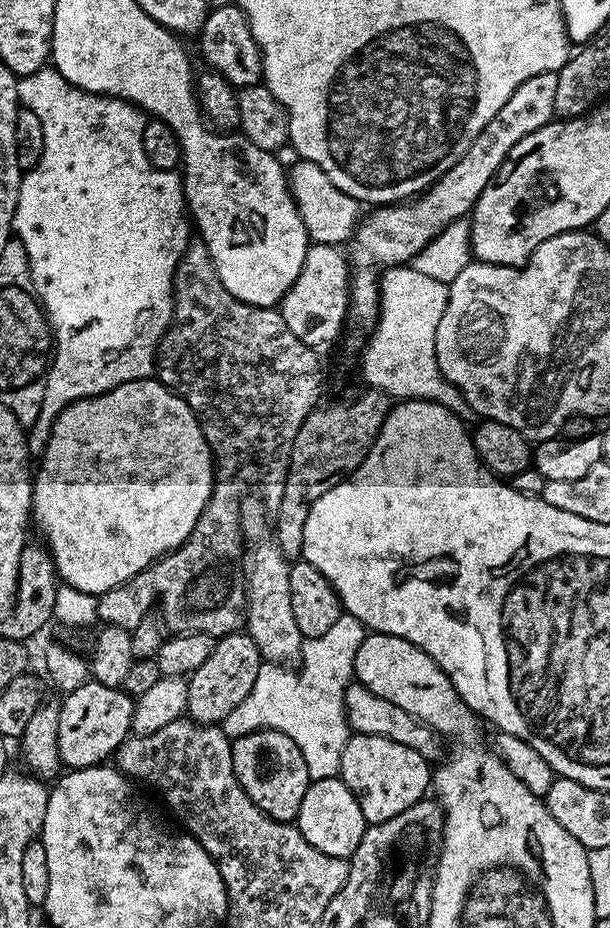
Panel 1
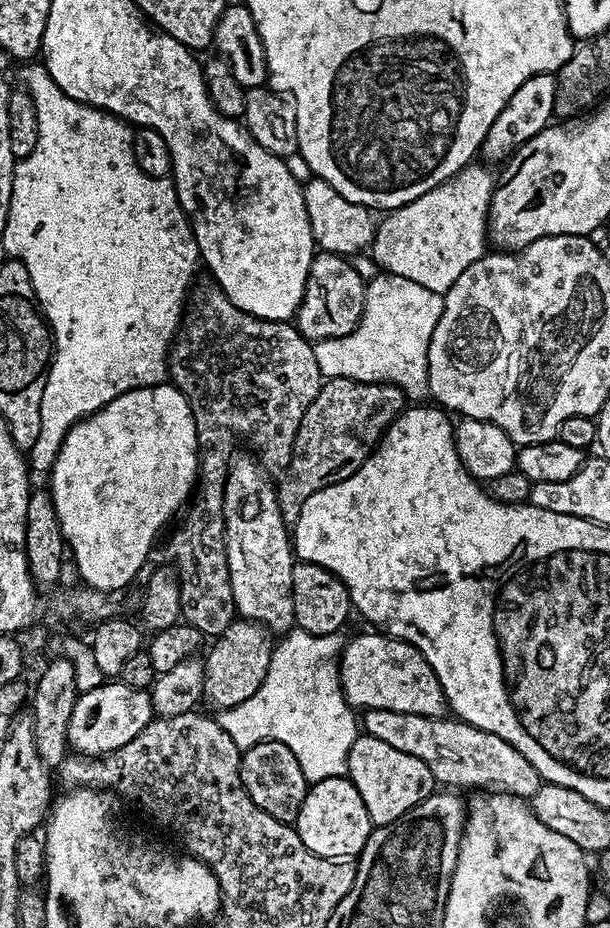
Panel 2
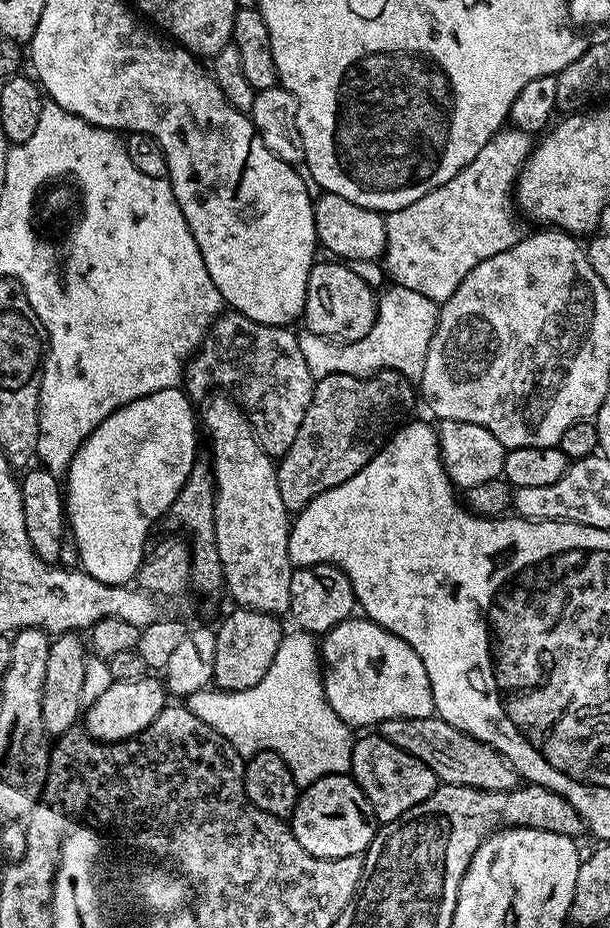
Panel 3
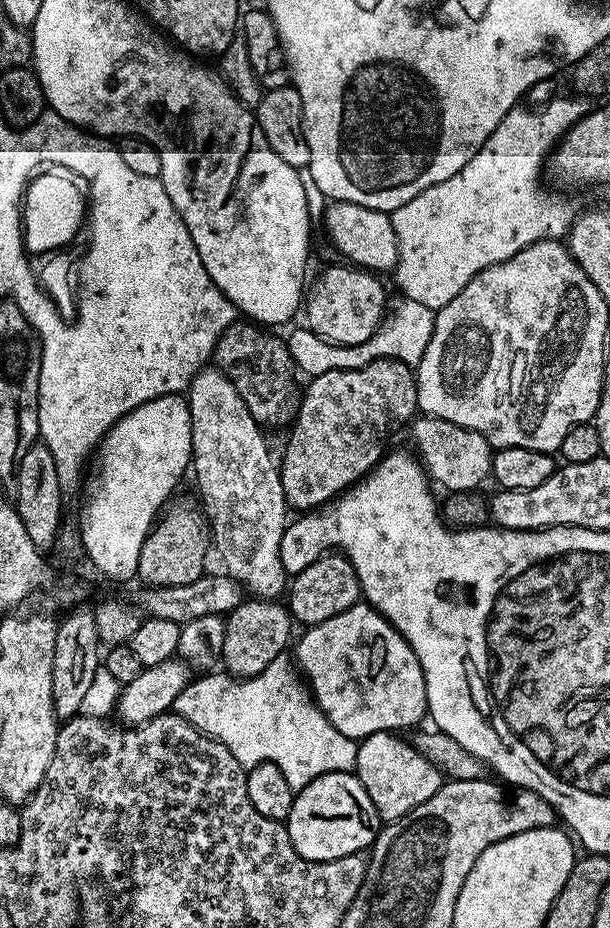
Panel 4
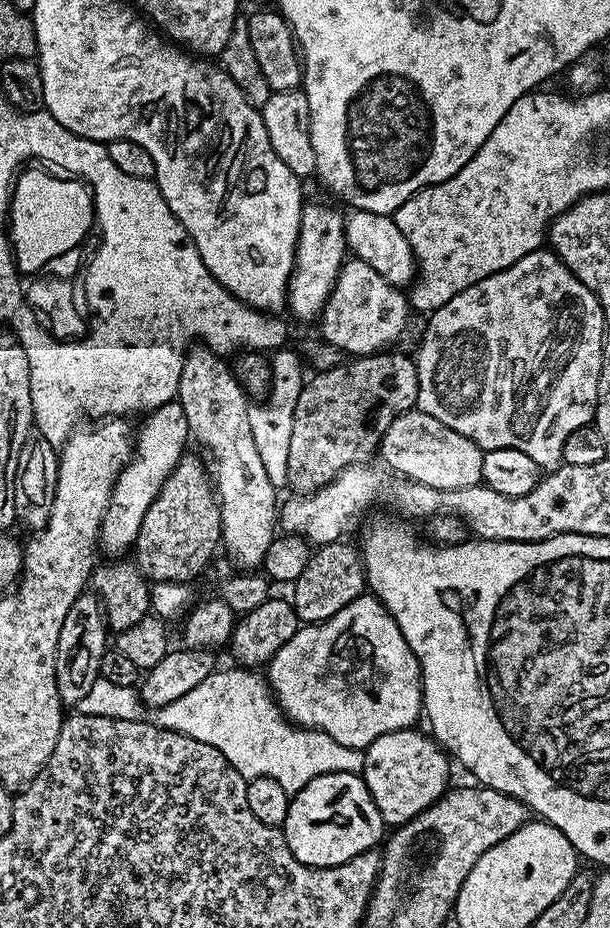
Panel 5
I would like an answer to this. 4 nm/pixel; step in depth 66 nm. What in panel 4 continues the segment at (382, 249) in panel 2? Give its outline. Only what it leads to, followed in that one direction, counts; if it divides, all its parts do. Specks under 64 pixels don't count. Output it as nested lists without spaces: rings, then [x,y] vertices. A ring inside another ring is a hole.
[[[554,98],[549,104],[533,110],[528,106],[517,106],[498,122],[494,134],[486,138],[486,142],[446,182],[438,182],[438,186],[430,186],[422,190],[410,202],[398,206],[390,214],[394,234],[398,240],[398,258],[394,269],[396,284],[400,287],[399,295],[405,300],[422,302],[422,306],[430,306],[434,310],[446,306],[450,298],[455,298],[486,266],[494,266],[498,262],[506,262],[506,258],[514,258],[526,246],[543,240],[560,240],[567,237],[574,219],[572,204],[558,193],[548,193],[540,188],[540,167],[545,167],[557,144],[565,134],[590,111],[587,99],[560,100]]]

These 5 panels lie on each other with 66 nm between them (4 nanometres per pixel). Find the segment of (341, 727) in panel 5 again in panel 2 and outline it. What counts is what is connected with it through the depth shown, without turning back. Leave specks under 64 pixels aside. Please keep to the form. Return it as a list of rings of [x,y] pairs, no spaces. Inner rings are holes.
[[[368,630],[347,641],[340,653],[340,684],[349,701],[386,702],[387,707],[406,714],[443,717],[444,691],[426,658],[412,644],[379,630]]]

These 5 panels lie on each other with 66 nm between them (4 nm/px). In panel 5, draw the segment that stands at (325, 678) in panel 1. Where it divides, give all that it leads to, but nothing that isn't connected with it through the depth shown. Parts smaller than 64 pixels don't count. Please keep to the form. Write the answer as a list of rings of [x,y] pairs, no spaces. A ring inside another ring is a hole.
[[[243,666],[231,667],[221,667],[212,672],[210,678],[198,682],[194,690],[182,694],[182,698],[174,698],[174,702],[155,709],[155,723],[168,732],[181,732],[190,738],[198,738],[198,742],[206,742],[222,750],[222,754],[226,754],[226,762],[230,762],[230,766],[234,766],[234,770],[238,770],[238,774],[242,774],[245,780],[253,780],[259,776],[274,778],[282,786],[282,790],[289,794],[301,792],[310,781],[322,774],[363,773],[364,753],[361,749],[342,746],[334,742],[330,734],[314,728],[301,728],[291,723],[280,711],[280,705],[276,703],[263,675]]]

